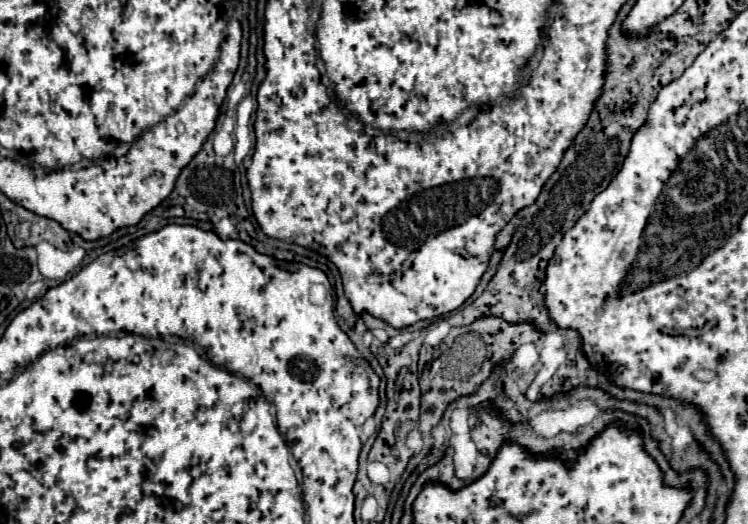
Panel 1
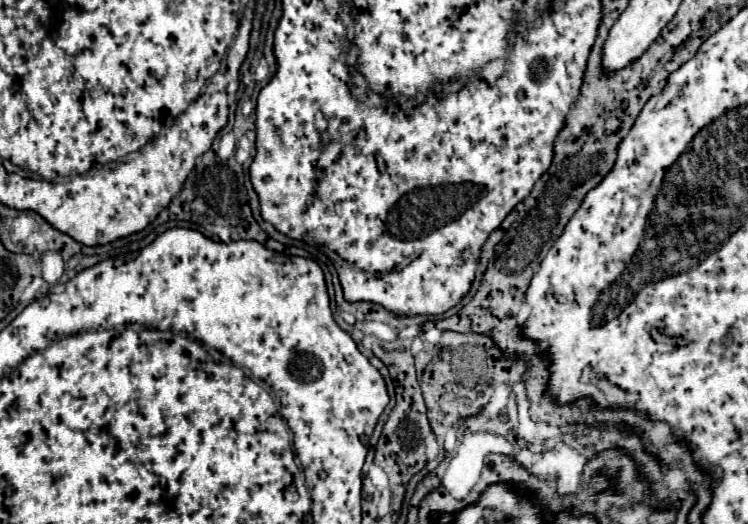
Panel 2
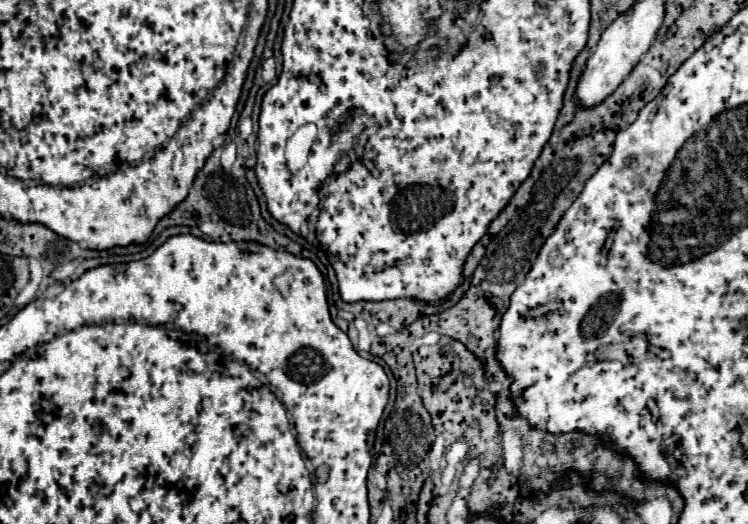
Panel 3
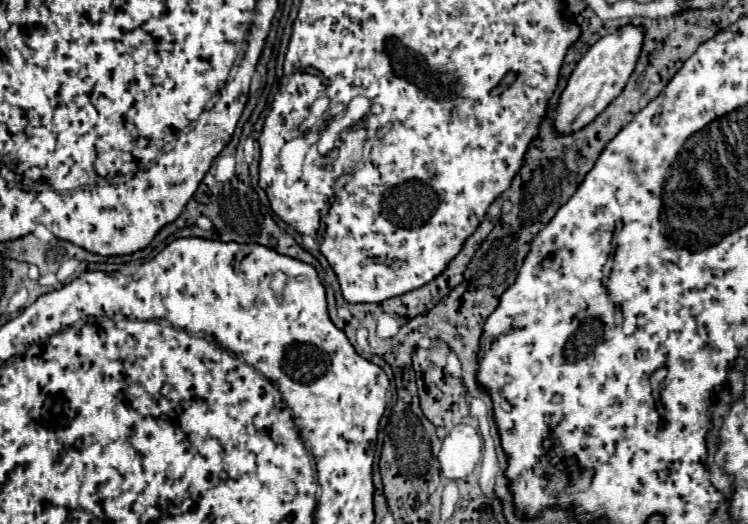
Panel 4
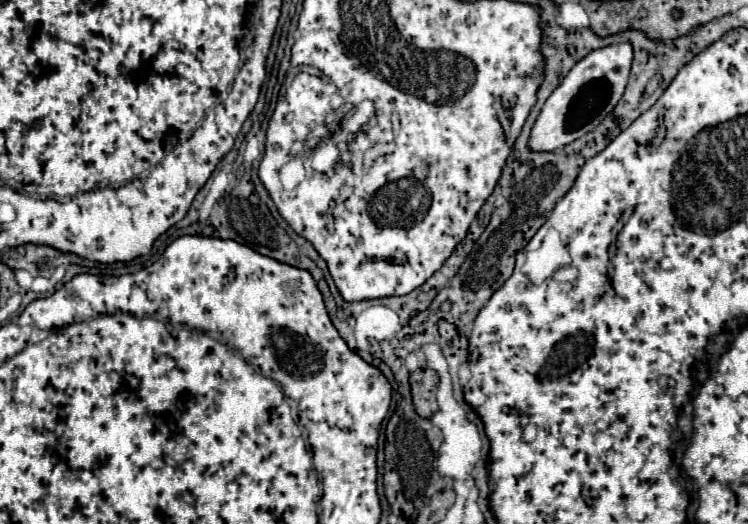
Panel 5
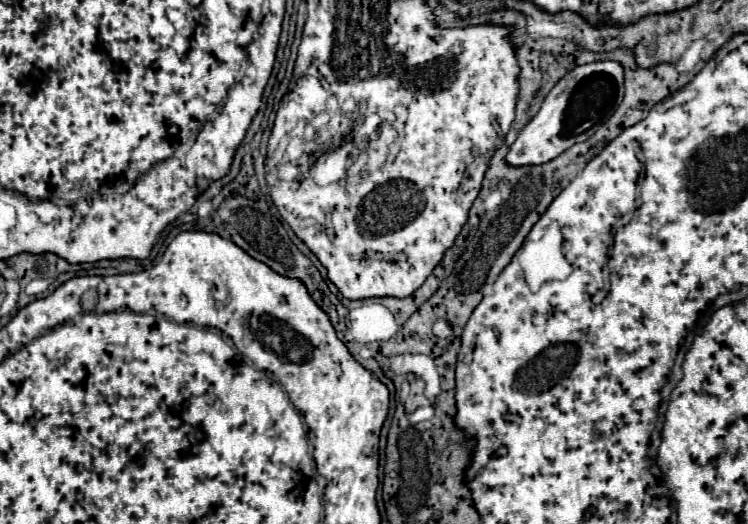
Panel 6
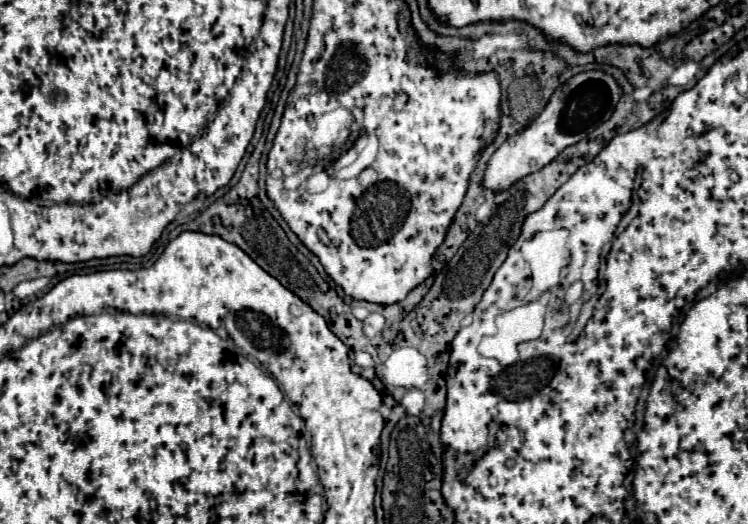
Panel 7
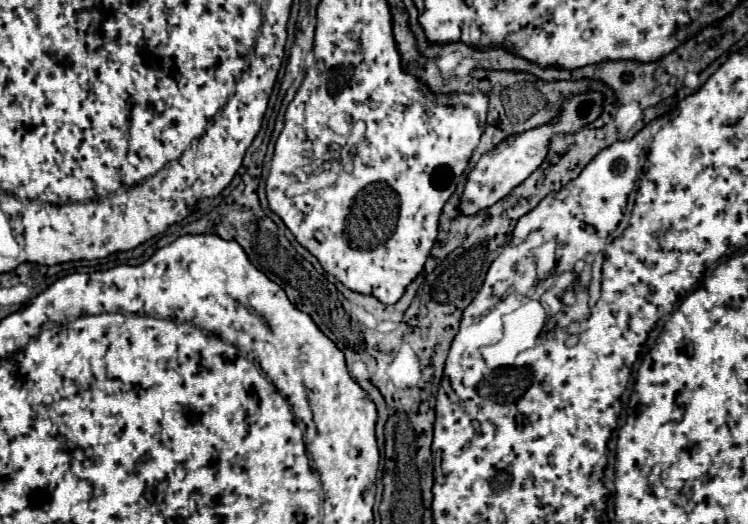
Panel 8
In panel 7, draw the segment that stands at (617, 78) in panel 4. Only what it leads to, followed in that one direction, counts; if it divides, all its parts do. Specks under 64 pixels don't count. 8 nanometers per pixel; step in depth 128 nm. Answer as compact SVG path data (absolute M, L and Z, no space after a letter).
M586 70L572 76L568 82L564 82L560 88L554 90L546 108L538 114L538 118L534 118L518 134L510 136L494 152L482 178L484 188L494 192L500 188L508 188L508 184L514 184L526 174L538 172L540 168L550 164L564 148L584 140L596 126L606 122L612 116L620 96L622 88L618 86L618 82L602 70Z

